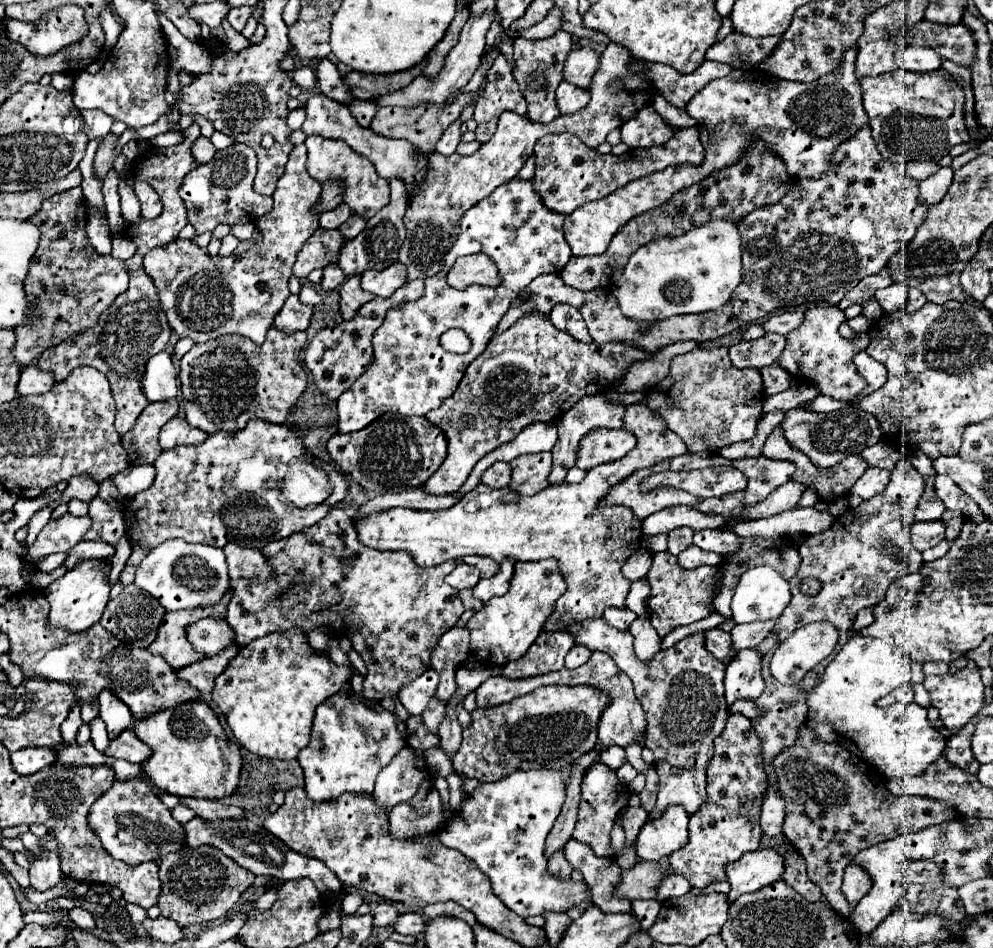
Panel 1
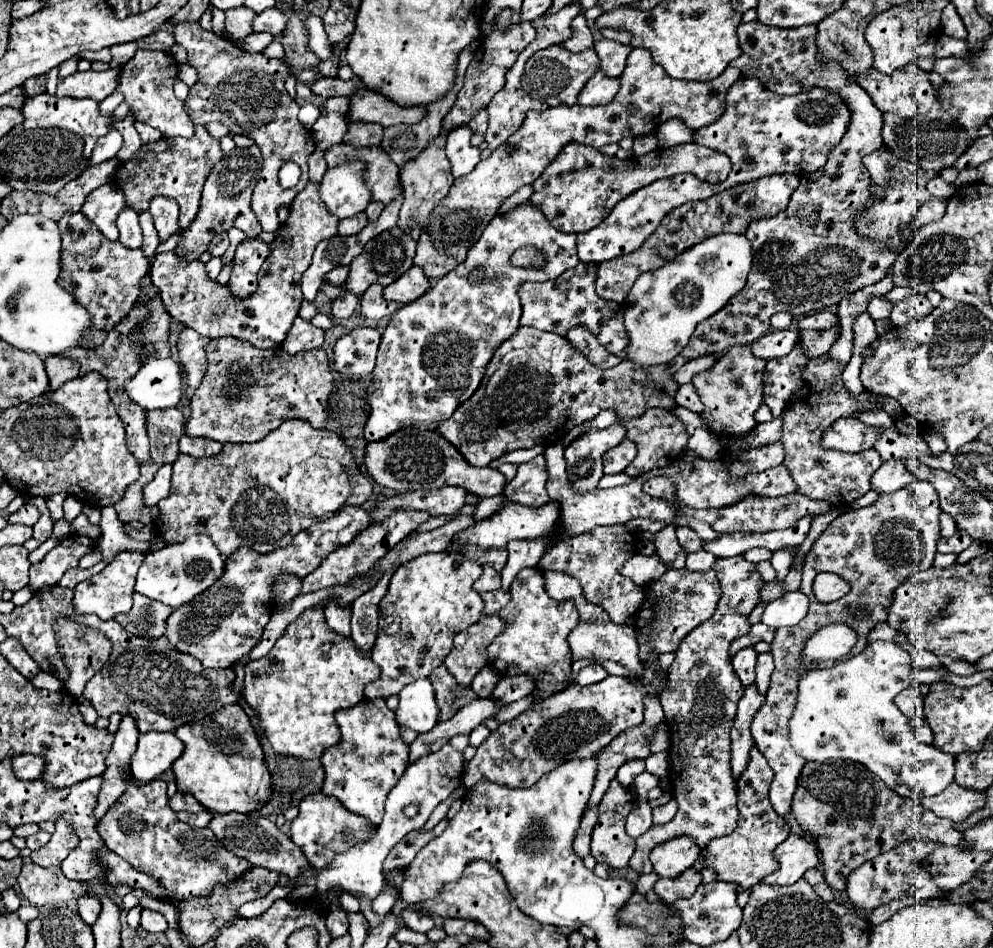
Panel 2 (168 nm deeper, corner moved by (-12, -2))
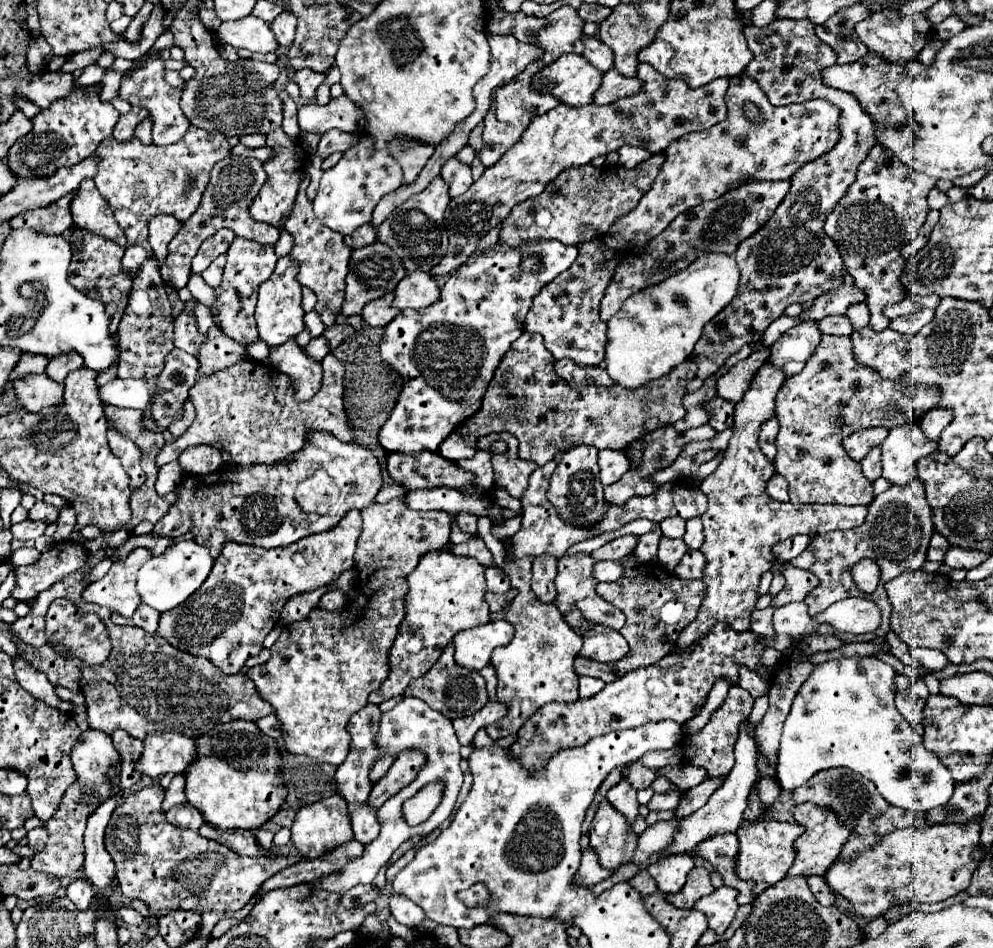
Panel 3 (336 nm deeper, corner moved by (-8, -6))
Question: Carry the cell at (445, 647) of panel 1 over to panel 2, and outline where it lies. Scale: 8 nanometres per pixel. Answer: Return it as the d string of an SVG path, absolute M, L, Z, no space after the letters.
M483 616L481 622L459 632L453 640L453 648L445 658L445 666L457 678L457 682L471 684L475 674L487 664L487 646L505 630L505 620L495 616Z

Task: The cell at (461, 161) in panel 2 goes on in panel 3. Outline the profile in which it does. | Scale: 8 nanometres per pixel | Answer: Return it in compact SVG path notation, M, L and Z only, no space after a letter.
M455 156L449 158L449 162L445 162L445 166L441 168L441 176L449 184L449 196L461 196L473 184L469 166L459 162Z

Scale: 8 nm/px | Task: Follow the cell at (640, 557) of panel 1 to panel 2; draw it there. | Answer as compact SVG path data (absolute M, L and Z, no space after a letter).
M635 554L633 558L629 558L623 564L621 574L625 578L633 580L637 586L645 586L645 584L657 580L659 576L663 576L665 570L667 570L667 566L663 566L657 556L641 556L641 554Z

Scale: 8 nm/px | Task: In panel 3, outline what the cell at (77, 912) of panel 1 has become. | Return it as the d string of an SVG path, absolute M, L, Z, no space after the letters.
M77 878L67 886L67 898L77 906L77 910L87 910L91 906L93 896L95 896L95 890L83 878Z

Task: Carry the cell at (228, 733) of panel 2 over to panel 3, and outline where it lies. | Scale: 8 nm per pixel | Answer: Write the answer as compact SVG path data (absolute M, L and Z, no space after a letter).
M233 720L215 726L211 736L203 734L197 738L197 758L183 772L187 802L215 828L259 828L285 800L279 768L281 760L275 740L261 730L257 734L255 722Z

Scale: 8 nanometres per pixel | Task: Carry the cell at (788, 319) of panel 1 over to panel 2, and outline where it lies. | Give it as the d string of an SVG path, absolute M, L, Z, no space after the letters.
M821 310L817 314L805 316L803 320L799 320L799 328L801 330L827 330L827 328L835 328L839 324L837 314L829 312L829 310Z

